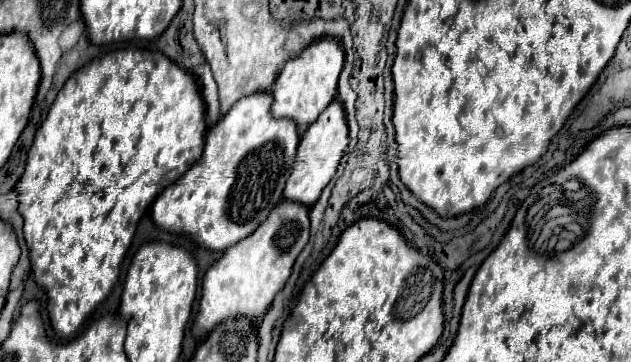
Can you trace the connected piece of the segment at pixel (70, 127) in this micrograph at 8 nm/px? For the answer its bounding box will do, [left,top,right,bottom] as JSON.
[16,49,206,339]

